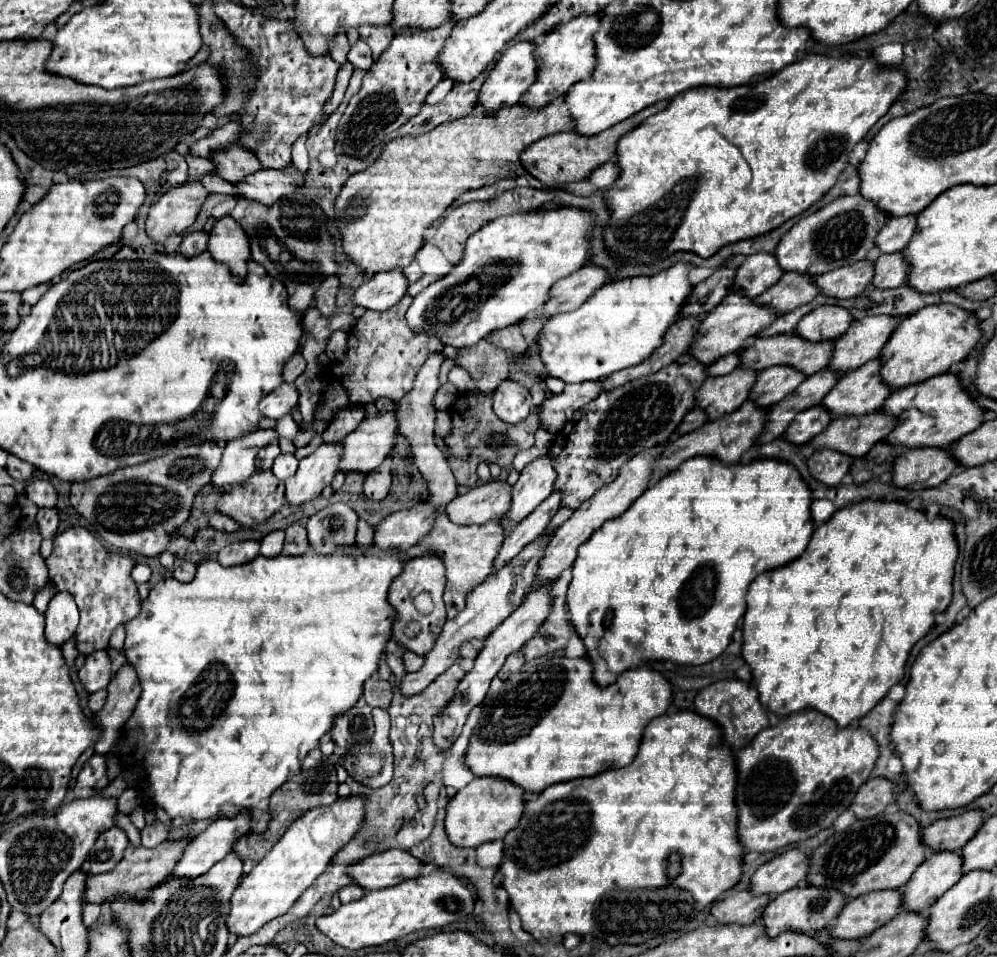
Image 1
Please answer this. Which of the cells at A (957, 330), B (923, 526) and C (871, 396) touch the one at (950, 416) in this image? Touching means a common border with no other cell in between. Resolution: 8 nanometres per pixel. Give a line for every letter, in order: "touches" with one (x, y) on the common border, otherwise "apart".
A: touches (923, 380)
B: apart
C: touches (885, 400)

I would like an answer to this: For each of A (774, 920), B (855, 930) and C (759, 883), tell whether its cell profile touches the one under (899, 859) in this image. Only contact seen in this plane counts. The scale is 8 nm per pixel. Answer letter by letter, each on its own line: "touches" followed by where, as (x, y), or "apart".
A: touches (828, 889)
B: touches (873, 891)
C: touches (805, 868)

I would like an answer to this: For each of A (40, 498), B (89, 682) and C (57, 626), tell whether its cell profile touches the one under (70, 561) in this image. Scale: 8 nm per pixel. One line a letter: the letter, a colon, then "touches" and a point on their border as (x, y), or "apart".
A: apart
B: touches (95, 650)
C: touches (75, 605)

